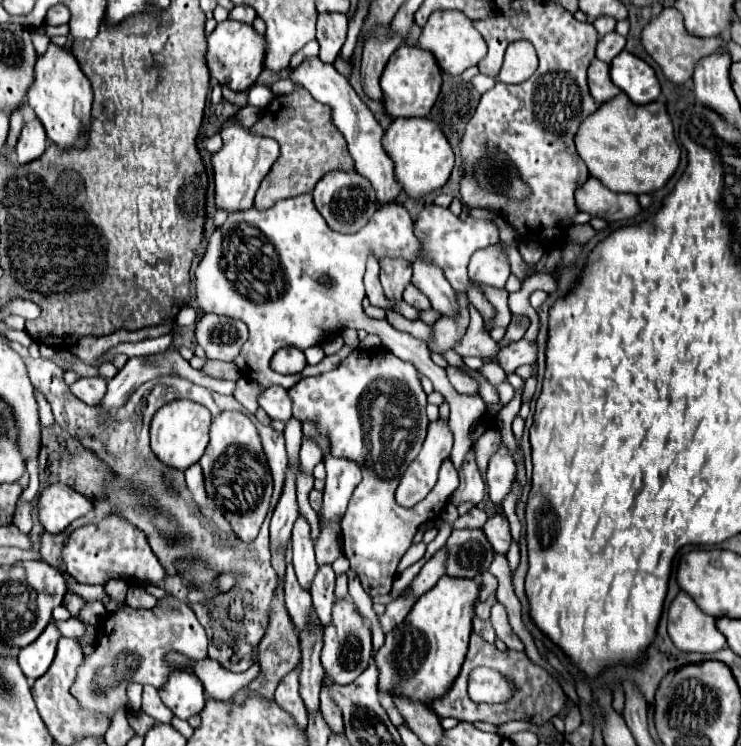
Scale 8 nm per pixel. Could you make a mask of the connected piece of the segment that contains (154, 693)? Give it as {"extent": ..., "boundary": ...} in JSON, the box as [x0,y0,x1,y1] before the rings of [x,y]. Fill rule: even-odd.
{"extent":[142,685,172,723],"boundary":[[[144,685],[144,693],[142,693],[142,711],[150,717],[154,717],[158,723],[168,723],[172,715],[172,711],[162,703],[158,689],[152,685]]]}

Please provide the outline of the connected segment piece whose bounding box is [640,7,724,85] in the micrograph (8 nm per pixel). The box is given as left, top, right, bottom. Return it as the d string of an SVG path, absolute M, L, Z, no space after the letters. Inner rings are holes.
M668 7L668 9L662 9L660 15L656 15L654 19L650 19L650 23L642 29L640 43L642 43L642 47L646 49L646 53L660 65L662 73L664 73L672 83L682 85L682 83L686 83L686 79L688 79L688 81L692 79L694 61L698 61L698 59L704 57L704 55L714 53L714 49L720 49L724 41L722 41L720 37L700 39L700 37L694 37L694 35L686 33L684 23L682 23L682 15L680 15L674 7ZM686 67L688 67L688 75L686 75Z

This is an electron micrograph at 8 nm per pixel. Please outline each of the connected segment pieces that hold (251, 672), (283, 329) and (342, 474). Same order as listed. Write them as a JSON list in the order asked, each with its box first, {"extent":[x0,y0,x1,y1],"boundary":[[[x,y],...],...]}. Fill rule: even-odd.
[{"extent":[192,659,260,701],"boundary":[[[204,659],[204,661],[192,661],[192,671],[204,683],[208,697],[226,701],[226,699],[232,699],[232,695],[236,691],[240,691],[244,685],[248,685],[260,673],[260,665],[256,663],[242,675],[236,675],[236,673],[220,667],[218,661]]]},{"extent":[194,193,486,469],"boundary":[[[310,193],[282,199],[266,211],[258,211],[254,207],[236,211],[230,213],[224,225],[214,229],[208,239],[204,255],[194,271],[194,299],[198,309],[204,313],[228,315],[248,325],[248,341],[242,345],[234,363],[246,379],[252,379],[262,387],[274,385],[270,359],[274,351],[282,347],[296,347],[304,351],[320,345],[346,327],[364,329],[366,333],[377,335],[382,345],[396,357],[414,361],[416,369],[420,369],[420,373],[432,381],[434,389],[444,395],[444,401],[450,405],[448,427],[454,435],[450,461],[456,469],[460,469],[466,449],[472,445],[468,431],[486,411],[482,397],[458,395],[452,389],[444,367],[438,367],[430,359],[428,345],[424,341],[396,330],[386,319],[368,317],[362,309],[362,299],[366,297],[362,277],[368,255],[374,253],[376,259],[402,257],[414,261],[418,257],[420,241],[414,237],[412,229],[414,221],[396,201],[386,205],[386,209],[378,209],[370,223],[354,235],[332,231],[318,209],[314,209]],[[222,261],[230,261],[230,281],[226,281],[226,273],[222,273]]]},{"extent":[322,457,362,521],"boundary":[[[326,457],[324,465],[326,465],[326,487],[324,487],[322,517],[330,521],[346,513],[350,495],[354,487],[362,481],[362,471],[350,459]]]}]

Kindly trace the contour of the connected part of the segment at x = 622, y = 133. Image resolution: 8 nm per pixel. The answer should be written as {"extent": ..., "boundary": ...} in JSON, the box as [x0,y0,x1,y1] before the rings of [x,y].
{"extent":[574,93,680,195],"boundary":[[[620,93],[618,97],[602,103],[590,117],[586,117],[574,135],[574,145],[590,175],[600,179],[602,185],[616,193],[640,195],[662,189],[680,163],[680,147],[674,139],[674,129],[666,113],[666,105],[660,101],[654,101],[650,105],[634,105],[626,93]]]}

